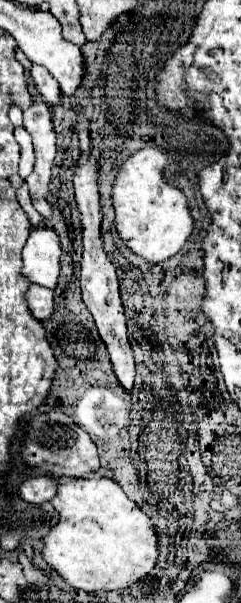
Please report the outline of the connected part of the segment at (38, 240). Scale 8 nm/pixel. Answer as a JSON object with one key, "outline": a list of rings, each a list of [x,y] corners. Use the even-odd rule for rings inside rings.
{"outline":[[[36,228],[30,232],[22,250],[20,274],[32,284],[56,288],[60,274],[60,240],[50,228]]]}

